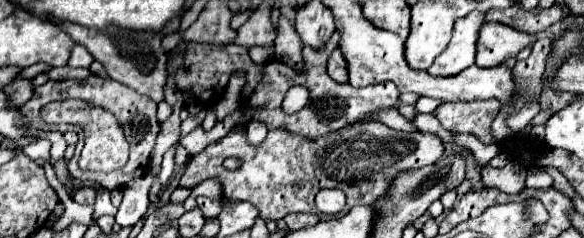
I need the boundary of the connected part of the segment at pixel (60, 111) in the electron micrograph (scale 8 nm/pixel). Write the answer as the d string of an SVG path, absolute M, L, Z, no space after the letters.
M63 100L63 102L51 102L43 108L41 112L45 122L75 122L73 118L77 116L77 126L83 128L85 135L85 144L83 152L81 152L81 160L79 166L83 170L99 170L99 172L111 172L123 168L123 164L127 162L129 156L129 144L123 136L123 128L121 122L115 120L113 114L105 112L105 108L87 104L83 100Z

